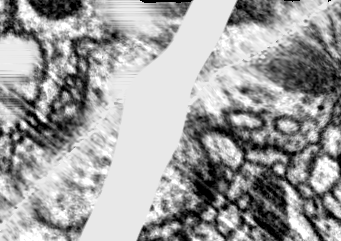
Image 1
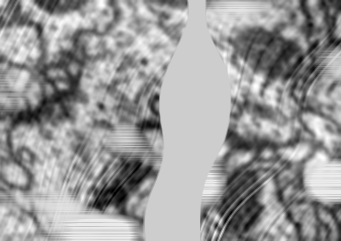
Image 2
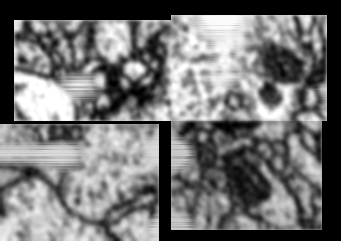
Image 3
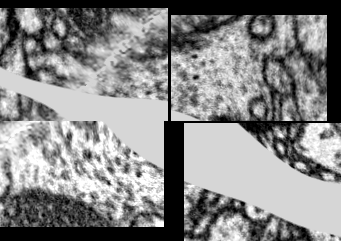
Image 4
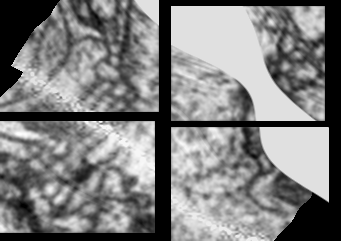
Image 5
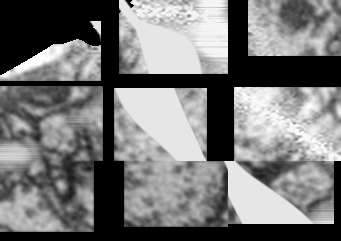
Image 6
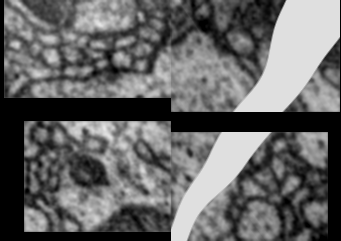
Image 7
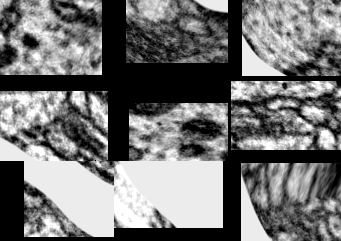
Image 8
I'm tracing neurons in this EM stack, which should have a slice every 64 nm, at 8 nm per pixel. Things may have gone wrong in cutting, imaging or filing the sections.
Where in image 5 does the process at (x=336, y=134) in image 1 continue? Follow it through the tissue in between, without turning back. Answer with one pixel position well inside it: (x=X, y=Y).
(x=66, y=227)

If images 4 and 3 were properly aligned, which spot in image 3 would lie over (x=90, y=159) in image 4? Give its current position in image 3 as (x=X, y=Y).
(x=223, y=67)

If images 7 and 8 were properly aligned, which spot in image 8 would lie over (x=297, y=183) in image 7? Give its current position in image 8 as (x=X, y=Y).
(x=304, y=219)

